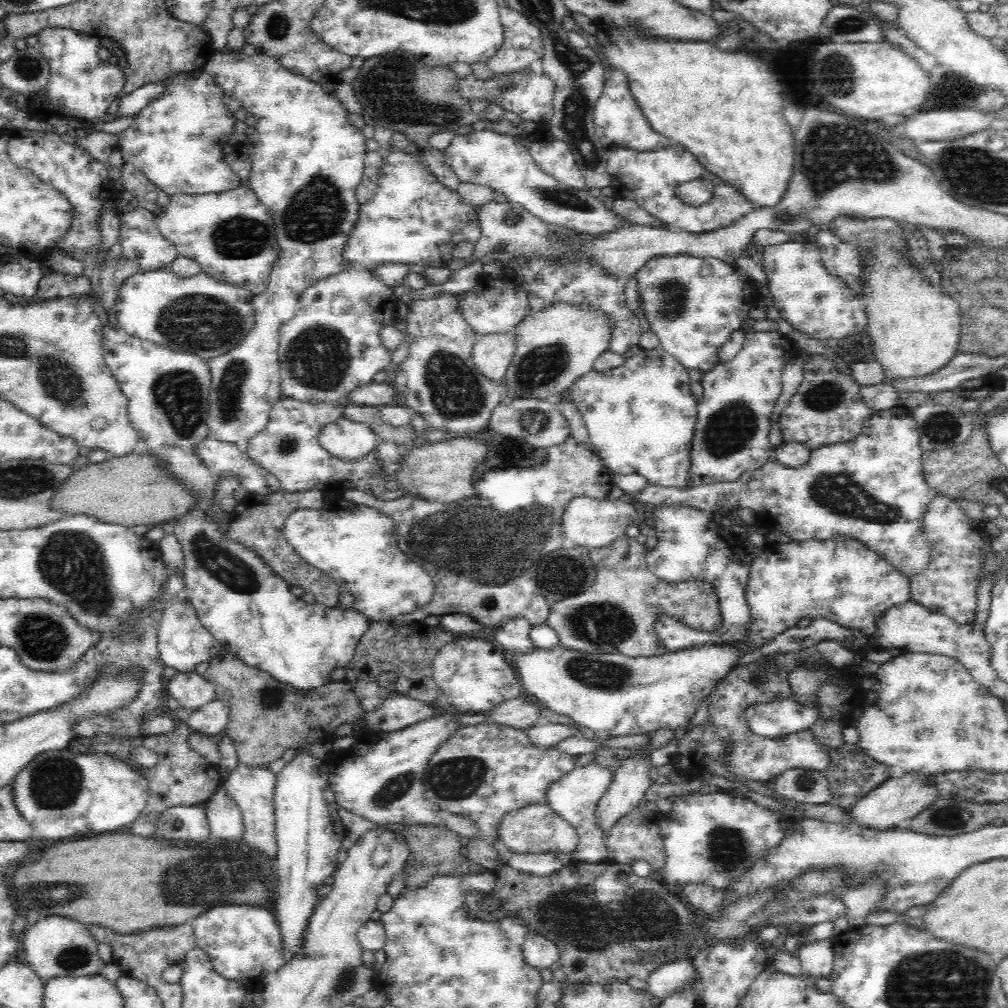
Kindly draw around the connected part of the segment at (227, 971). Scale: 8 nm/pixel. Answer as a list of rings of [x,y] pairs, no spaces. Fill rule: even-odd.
[[[230,903],[214,906],[190,921],[197,949],[203,950],[216,974],[232,982],[261,979],[285,965],[284,947],[273,911],[262,906]]]

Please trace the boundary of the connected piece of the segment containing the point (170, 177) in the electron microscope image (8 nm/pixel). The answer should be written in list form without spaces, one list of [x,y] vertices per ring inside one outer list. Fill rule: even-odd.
[[[203,69],[196,73],[196,78],[191,76],[191,72],[182,72],[176,76],[172,74],[164,81],[168,83],[168,92],[162,98],[152,100],[134,116],[135,122],[129,128],[117,134],[116,148],[121,152],[124,163],[140,169],[152,185],[167,195],[219,193],[240,186],[239,178],[223,161],[223,144],[228,142],[236,120],[223,103],[226,96],[219,86],[215,85],[213,78],[203,72]]]

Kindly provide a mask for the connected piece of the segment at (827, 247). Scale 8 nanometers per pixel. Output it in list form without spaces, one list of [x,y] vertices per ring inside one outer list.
[[[820,230],[815,245],[821,254],[823,265],[832,276],[840,277],[861,294],[863,266],[856,247],[842,242],[830,230]]]

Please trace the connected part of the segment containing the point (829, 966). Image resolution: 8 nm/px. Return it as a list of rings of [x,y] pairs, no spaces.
[[[825,939],[812,942],[808,946],[803,946],[796,953],[802,963],[803,973],[815,980],[819,978],[830,978],[833,970],[833,941]]]

